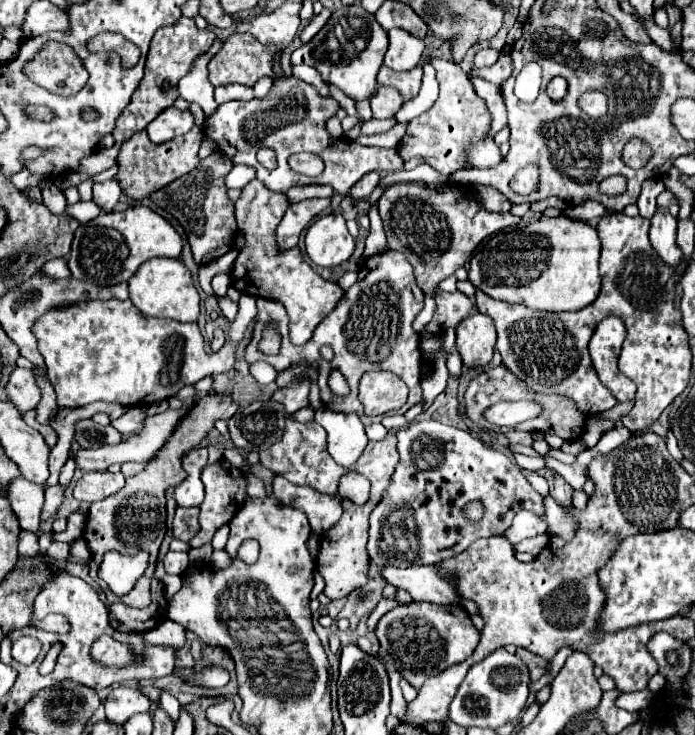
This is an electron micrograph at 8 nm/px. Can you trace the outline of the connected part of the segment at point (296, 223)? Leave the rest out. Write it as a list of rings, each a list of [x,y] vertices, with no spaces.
[[[315,197],[315,199],[307,199],[307,201],[301,201],[301,203],[295,203],[291,205],[279,227],[277,227],[277,247],[279,251],[287,251],[287,249],[293,249],[297,247],[297,241],[299,241],[299,235],[303,231],[303,227],[323,209],[329,207],[329,199],[321,199],[321,197]]]

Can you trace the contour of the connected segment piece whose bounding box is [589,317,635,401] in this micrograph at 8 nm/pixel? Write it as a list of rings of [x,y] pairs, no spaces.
[[[607,317],[597,325],[589,341],[593,367],[601,383],[613,393],[617,401],[627,401],[635,397],[635,383],[629,377],[625,377],[617,367],[625,335],[627,335],[625,323],[619,317]]]

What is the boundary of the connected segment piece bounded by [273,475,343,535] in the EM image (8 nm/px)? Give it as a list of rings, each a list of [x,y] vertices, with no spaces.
[[[279,475],[273,479],[273,491],[275,491],[275,497],[283,505],[305,513],[311,529],[317,535],[327,533],[327,529],[331,529],[343,513],[341,511],[341,495],[327,497],[325,493],[319,493],[311,487],[291,485],[287,479],[283,479]]]

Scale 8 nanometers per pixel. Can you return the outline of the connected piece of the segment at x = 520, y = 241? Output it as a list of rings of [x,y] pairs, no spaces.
[[[567,217],[539,219],[525,227],[515,227],[511,231],[501,231],[493,235],[471,259],[469,281],[493,299],[519,303],[529,309],[539,311],[579,311],[591,305],[601,291],[599,277],[599,253],[601,243],[597,231],[585,221],[573,221]]]

